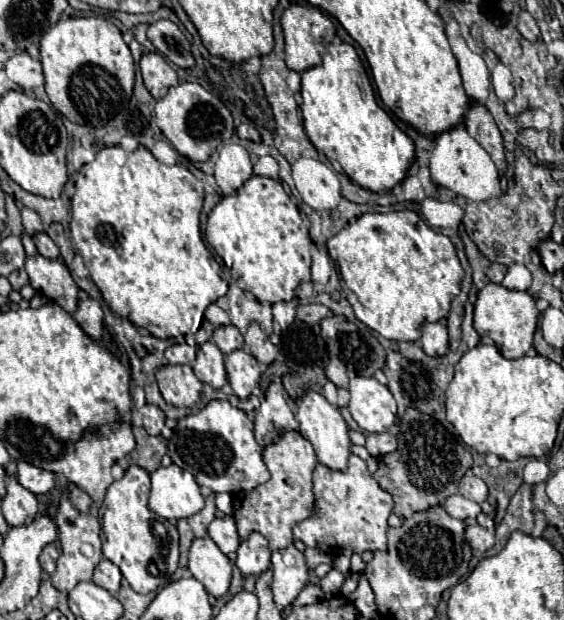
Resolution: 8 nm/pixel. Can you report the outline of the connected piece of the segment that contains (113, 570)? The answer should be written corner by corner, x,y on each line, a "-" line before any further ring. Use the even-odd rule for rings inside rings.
101,559
101,563
95,567
95,573
93,573
93,583
107,589
109,593
117,593
119,591
119,585
121,585
121,571
117,565
113,565
109,559

